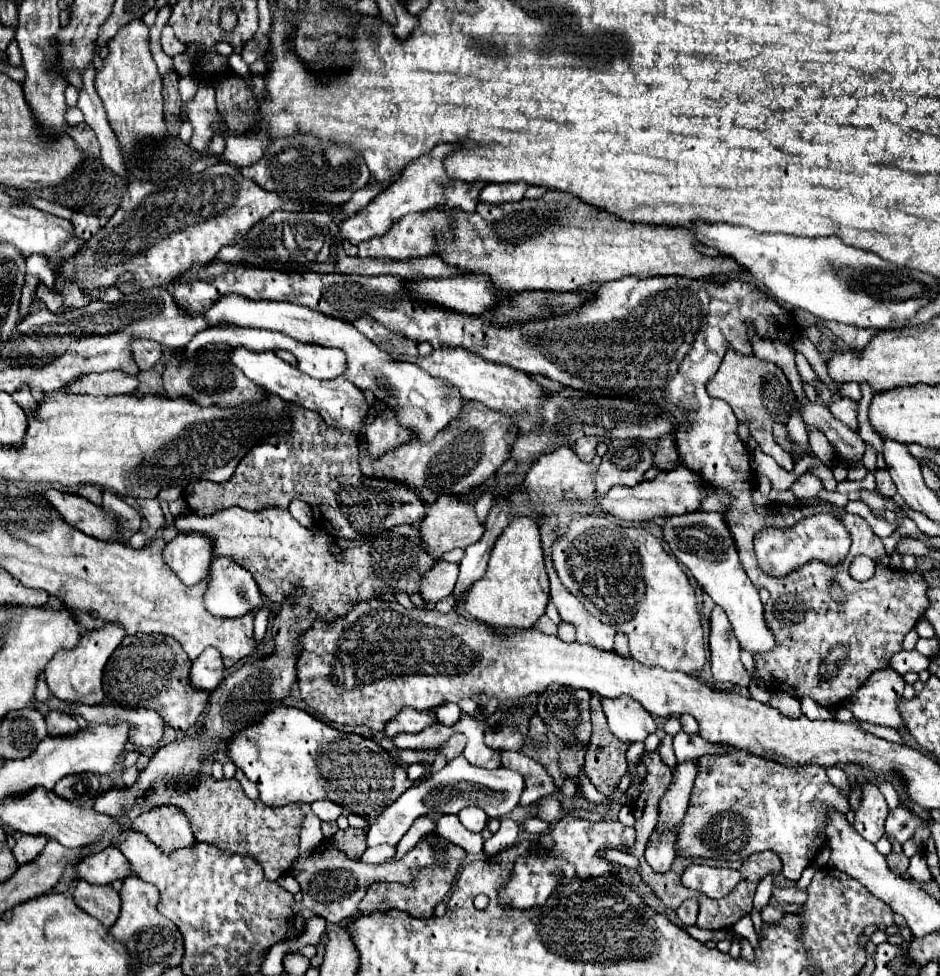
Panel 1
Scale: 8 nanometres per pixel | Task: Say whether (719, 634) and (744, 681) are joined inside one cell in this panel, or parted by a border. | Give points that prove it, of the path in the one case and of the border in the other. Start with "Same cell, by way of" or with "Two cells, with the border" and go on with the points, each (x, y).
Same cell, by way of (727, 661)

